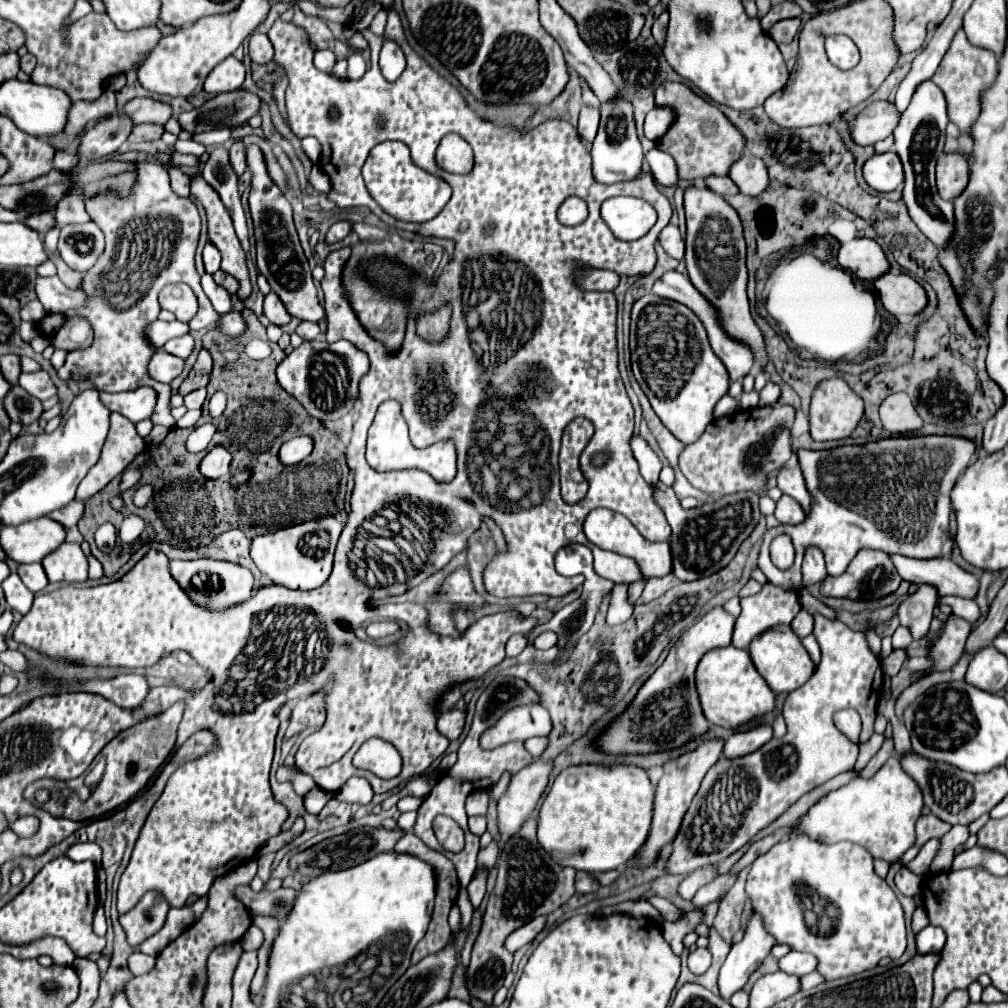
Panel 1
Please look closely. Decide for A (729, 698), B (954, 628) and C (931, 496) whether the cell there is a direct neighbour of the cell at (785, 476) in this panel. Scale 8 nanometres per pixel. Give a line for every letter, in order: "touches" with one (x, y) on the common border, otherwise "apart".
A: apart
B: apart
C: touches (805, 485)

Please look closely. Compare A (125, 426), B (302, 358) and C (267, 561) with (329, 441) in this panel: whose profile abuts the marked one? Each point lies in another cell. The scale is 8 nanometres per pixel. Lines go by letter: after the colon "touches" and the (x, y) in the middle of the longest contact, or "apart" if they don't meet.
A: touches (100, 490)
B: touches (294, 396)
C: touches (294, 524)

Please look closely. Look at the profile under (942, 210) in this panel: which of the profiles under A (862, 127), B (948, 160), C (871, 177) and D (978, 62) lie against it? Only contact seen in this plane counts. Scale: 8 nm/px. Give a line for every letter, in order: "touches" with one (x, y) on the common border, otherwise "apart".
A: touches (895, 125)
B: touches (935, 181)
C: touches (901, 166)
D: touches (944, 99)

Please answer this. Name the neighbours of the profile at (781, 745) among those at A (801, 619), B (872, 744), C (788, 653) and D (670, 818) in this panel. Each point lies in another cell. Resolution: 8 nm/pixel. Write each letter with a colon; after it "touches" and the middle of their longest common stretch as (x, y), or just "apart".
A: touches (812, 623)
B: touches (856, 758)
C: touches (804, 682)
D: touches (694, 797)

